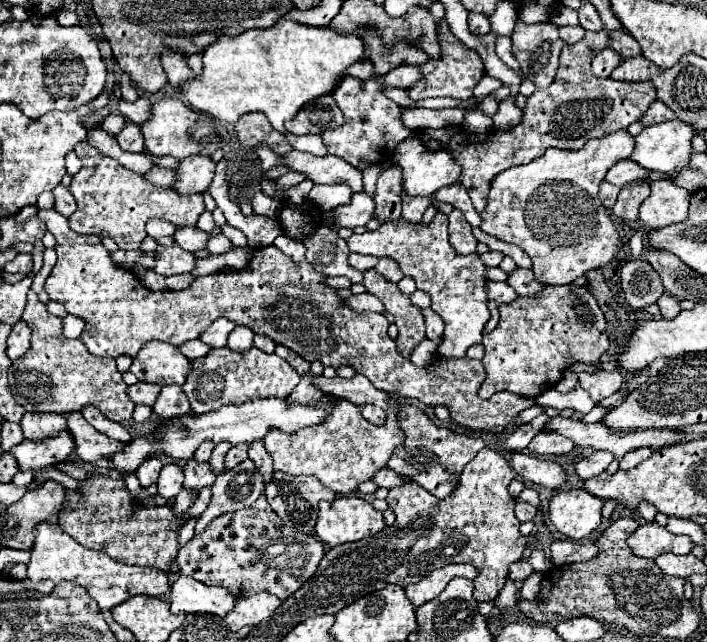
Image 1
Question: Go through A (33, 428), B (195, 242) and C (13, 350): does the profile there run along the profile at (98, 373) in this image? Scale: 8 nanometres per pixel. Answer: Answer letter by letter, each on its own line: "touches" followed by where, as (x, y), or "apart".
A: touches (46, 411)
B: apart
C: touches (29, 340)

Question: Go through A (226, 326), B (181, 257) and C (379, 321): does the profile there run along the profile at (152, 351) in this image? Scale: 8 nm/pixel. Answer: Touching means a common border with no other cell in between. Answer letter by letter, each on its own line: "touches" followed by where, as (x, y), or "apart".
A: apart
B: apart
C: touches (159, 341)

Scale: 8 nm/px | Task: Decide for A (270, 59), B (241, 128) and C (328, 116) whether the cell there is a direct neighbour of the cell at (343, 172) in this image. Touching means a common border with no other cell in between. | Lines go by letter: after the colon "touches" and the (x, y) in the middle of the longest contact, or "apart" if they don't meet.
A: touches (311, 153)
B: touches (272, 150)
C: apart

